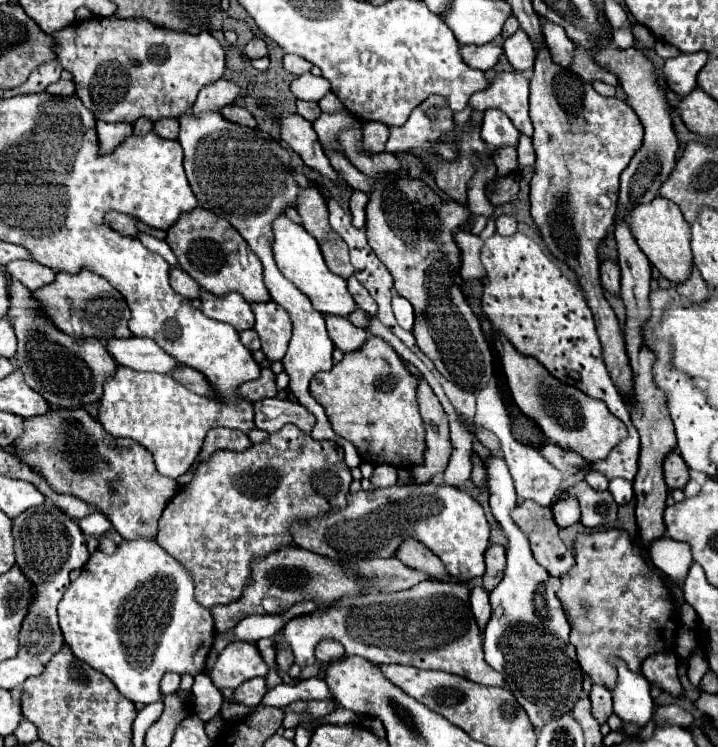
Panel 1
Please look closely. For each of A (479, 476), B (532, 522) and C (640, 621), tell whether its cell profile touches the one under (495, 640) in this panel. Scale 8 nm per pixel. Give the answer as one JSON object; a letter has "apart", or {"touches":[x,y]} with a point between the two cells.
{"A":{"touches":[486,474]},"B":{"touches":[528,541]},"C":{"touches":[569,630]}}

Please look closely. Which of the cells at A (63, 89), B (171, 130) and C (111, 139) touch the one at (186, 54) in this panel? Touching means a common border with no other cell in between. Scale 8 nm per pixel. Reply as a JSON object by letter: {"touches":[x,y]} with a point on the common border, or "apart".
{"A":{"touches":[75,86]},"B":{"touches":[166,117]},"C":{"touches":[114,122]}}

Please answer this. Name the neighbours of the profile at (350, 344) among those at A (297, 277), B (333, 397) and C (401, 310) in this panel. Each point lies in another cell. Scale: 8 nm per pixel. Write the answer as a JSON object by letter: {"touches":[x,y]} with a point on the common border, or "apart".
{"A":{"touches":[336,315]},"B":{"touches":[360,348]},"C":"apart"}

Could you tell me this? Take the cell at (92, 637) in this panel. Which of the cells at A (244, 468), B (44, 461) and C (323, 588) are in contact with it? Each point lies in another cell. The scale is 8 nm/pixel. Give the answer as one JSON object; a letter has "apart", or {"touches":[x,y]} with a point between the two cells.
{"A":{"touches":[186,571]},"B":{"touches":[139,538]},"C":{"touches":[212,620]}}

